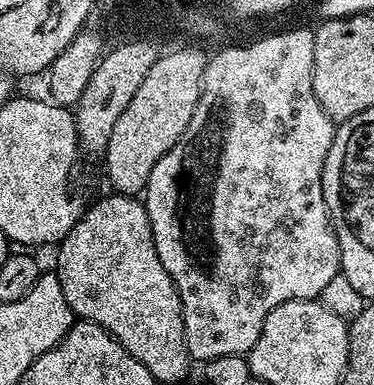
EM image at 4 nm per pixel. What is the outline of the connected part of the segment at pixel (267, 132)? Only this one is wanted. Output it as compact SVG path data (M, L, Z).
M311 28L288 29L285 33L269 32L260 41L239 43L240 45L232 45L229 49L220 49L216 54L213 52L204 72L198 107L194 107L194 115L186 131L182 131L182 139L178 139L178 143L174 143L174 147L170 147L170 151L166 151L166 155L162 155L158 163L154 163L154 171L150 171L148 188L142 194L144 209L150 219L158 259L162 259L162 267L166 267L180 296L188 355L193 362L203 363L218 359L218 355L247 355L254 343L258 343L258 335L262 335L262 323L266 323L266 315L270 315L274 307L278 307L283 301L310 301L319 298L326 283L330 283L330 279L334 279L334 275L340 272L338 239L332 229L332 220L328 217L322 191L322 171L326 155L330 151L334 122L326 115L326 111L322 111L314 95L312 34Z

